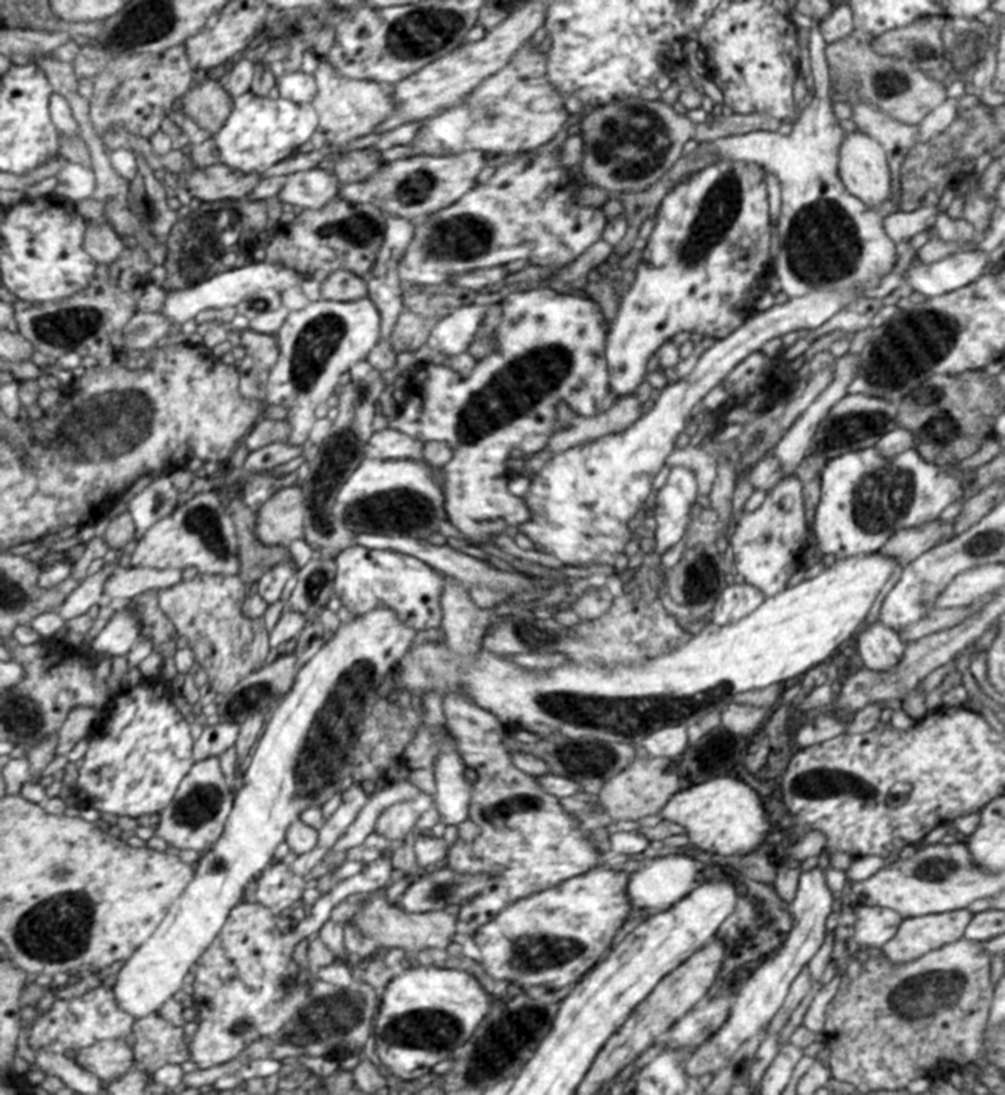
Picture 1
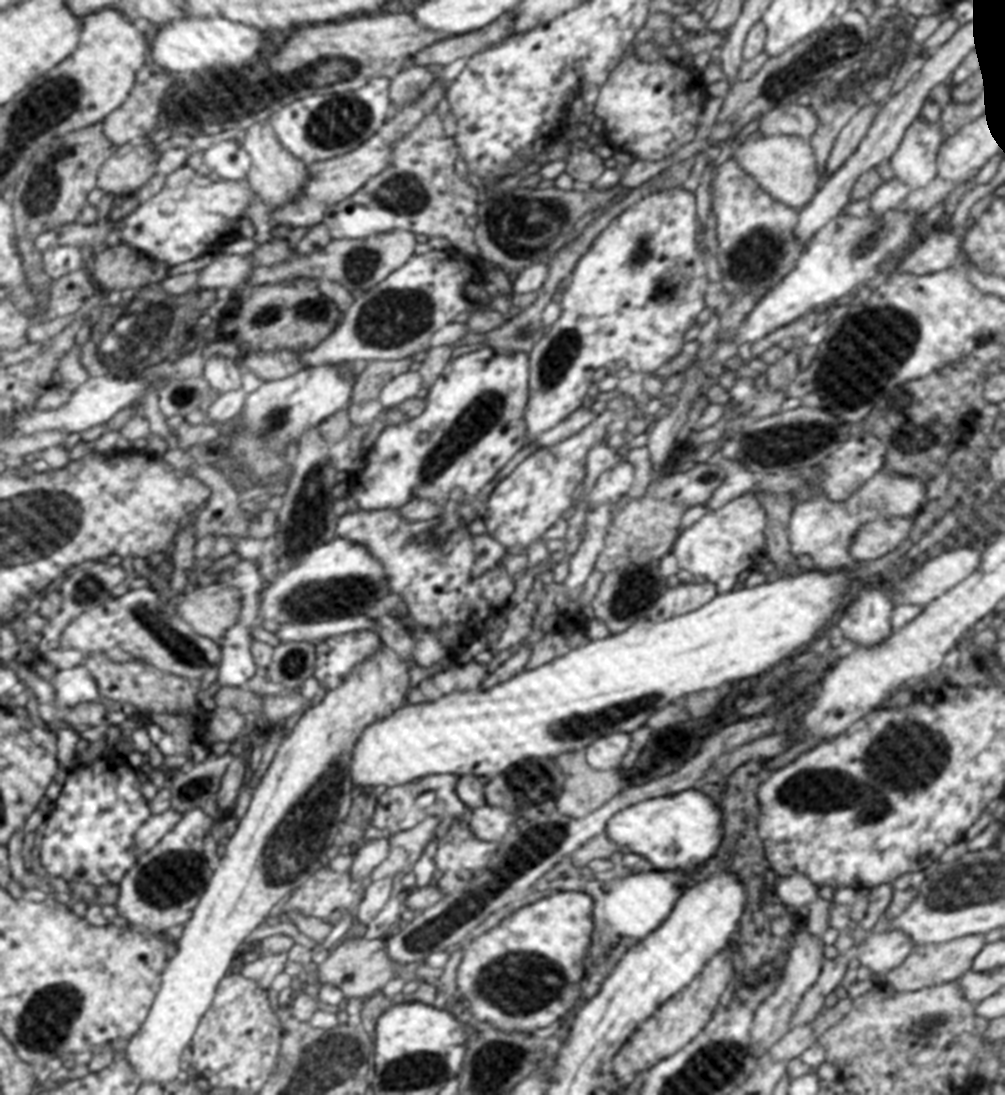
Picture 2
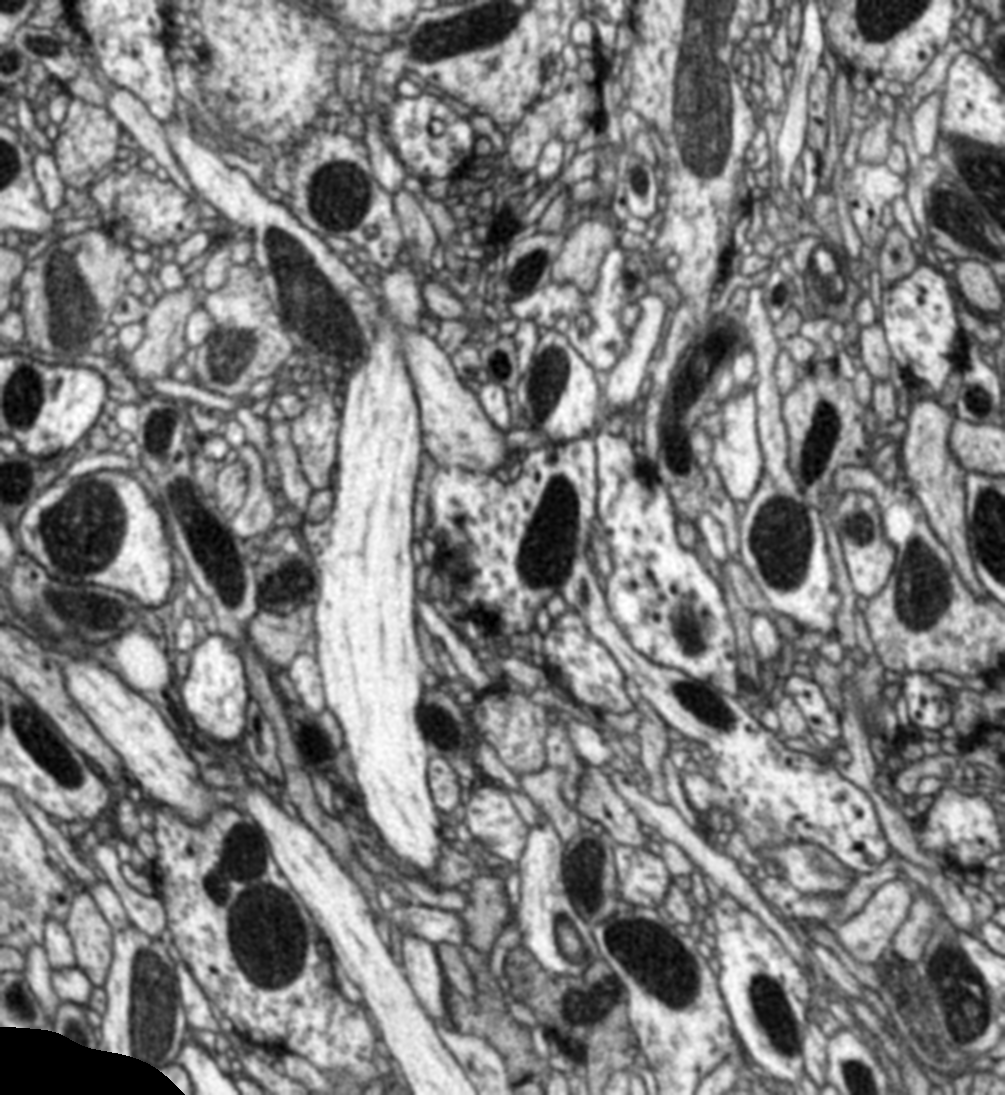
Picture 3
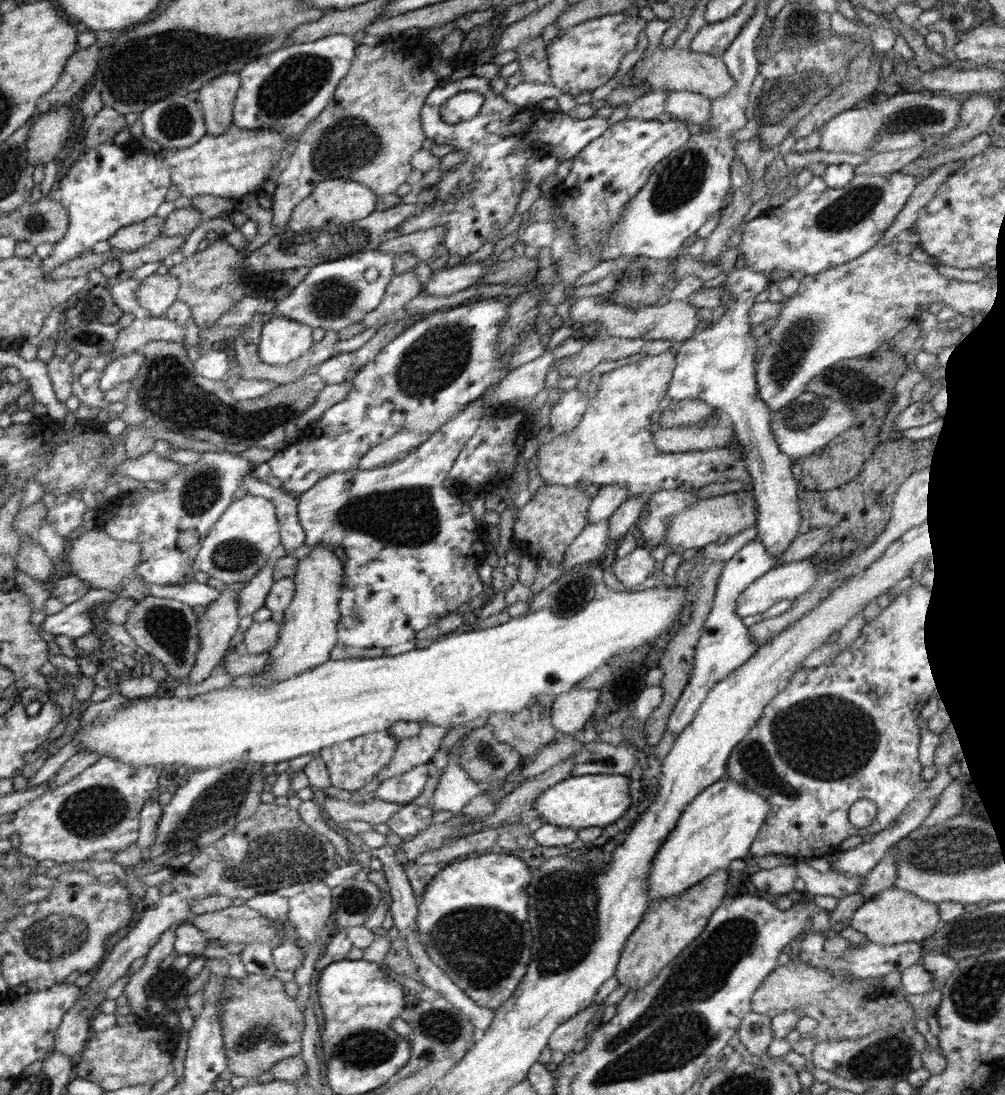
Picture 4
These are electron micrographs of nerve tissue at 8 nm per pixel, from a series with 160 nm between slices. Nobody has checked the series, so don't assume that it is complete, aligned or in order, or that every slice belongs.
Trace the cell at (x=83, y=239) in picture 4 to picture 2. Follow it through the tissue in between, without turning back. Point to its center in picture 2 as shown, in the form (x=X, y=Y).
(x=195, y=212)

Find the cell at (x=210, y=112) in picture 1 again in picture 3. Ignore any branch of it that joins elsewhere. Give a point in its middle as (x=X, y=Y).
(x=979, y=289)

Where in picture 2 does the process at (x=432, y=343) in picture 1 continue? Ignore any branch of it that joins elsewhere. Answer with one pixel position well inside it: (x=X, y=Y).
(x=407, y=386)

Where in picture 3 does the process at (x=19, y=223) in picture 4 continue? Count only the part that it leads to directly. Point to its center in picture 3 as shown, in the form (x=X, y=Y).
(x=897, y=260)

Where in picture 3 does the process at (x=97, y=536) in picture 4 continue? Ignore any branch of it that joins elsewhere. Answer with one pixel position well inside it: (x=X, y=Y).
(x=585, y=246)

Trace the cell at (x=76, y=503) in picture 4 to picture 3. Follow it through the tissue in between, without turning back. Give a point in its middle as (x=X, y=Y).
(x=641, y=195)

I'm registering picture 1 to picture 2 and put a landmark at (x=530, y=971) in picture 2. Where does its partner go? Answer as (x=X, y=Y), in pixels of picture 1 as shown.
(x=542, y=939)

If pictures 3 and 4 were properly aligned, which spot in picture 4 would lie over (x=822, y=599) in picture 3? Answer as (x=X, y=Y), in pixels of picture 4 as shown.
(x=381, y=246)

